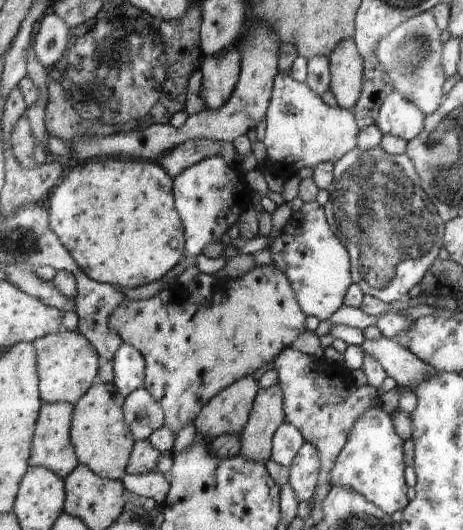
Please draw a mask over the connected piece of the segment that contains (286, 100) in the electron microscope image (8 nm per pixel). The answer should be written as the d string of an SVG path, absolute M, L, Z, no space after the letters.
M280 72L274 78L272 94L270 97L270 102L268 102L268 122L266 122L266 131L265 131L265 138L263 140L264 145L266 147L266 162L265 165L261 168L266 169L266 166L270 167L277 167L280 168L282 171L282 176L289 178L294 175L294 172L298 172L300 168L315 168L320 162L331 162L334 164L338 162L340 158L344 156L349 150L355 148L357 140L358 140L358 133L359 133L359 125L356 122L355 114L352 114L350 109L344 109L340 107L338 104L336 106L328 106L319 95L315 93L305 82L296 82L295 78L292 78L292 75L289 72Z

